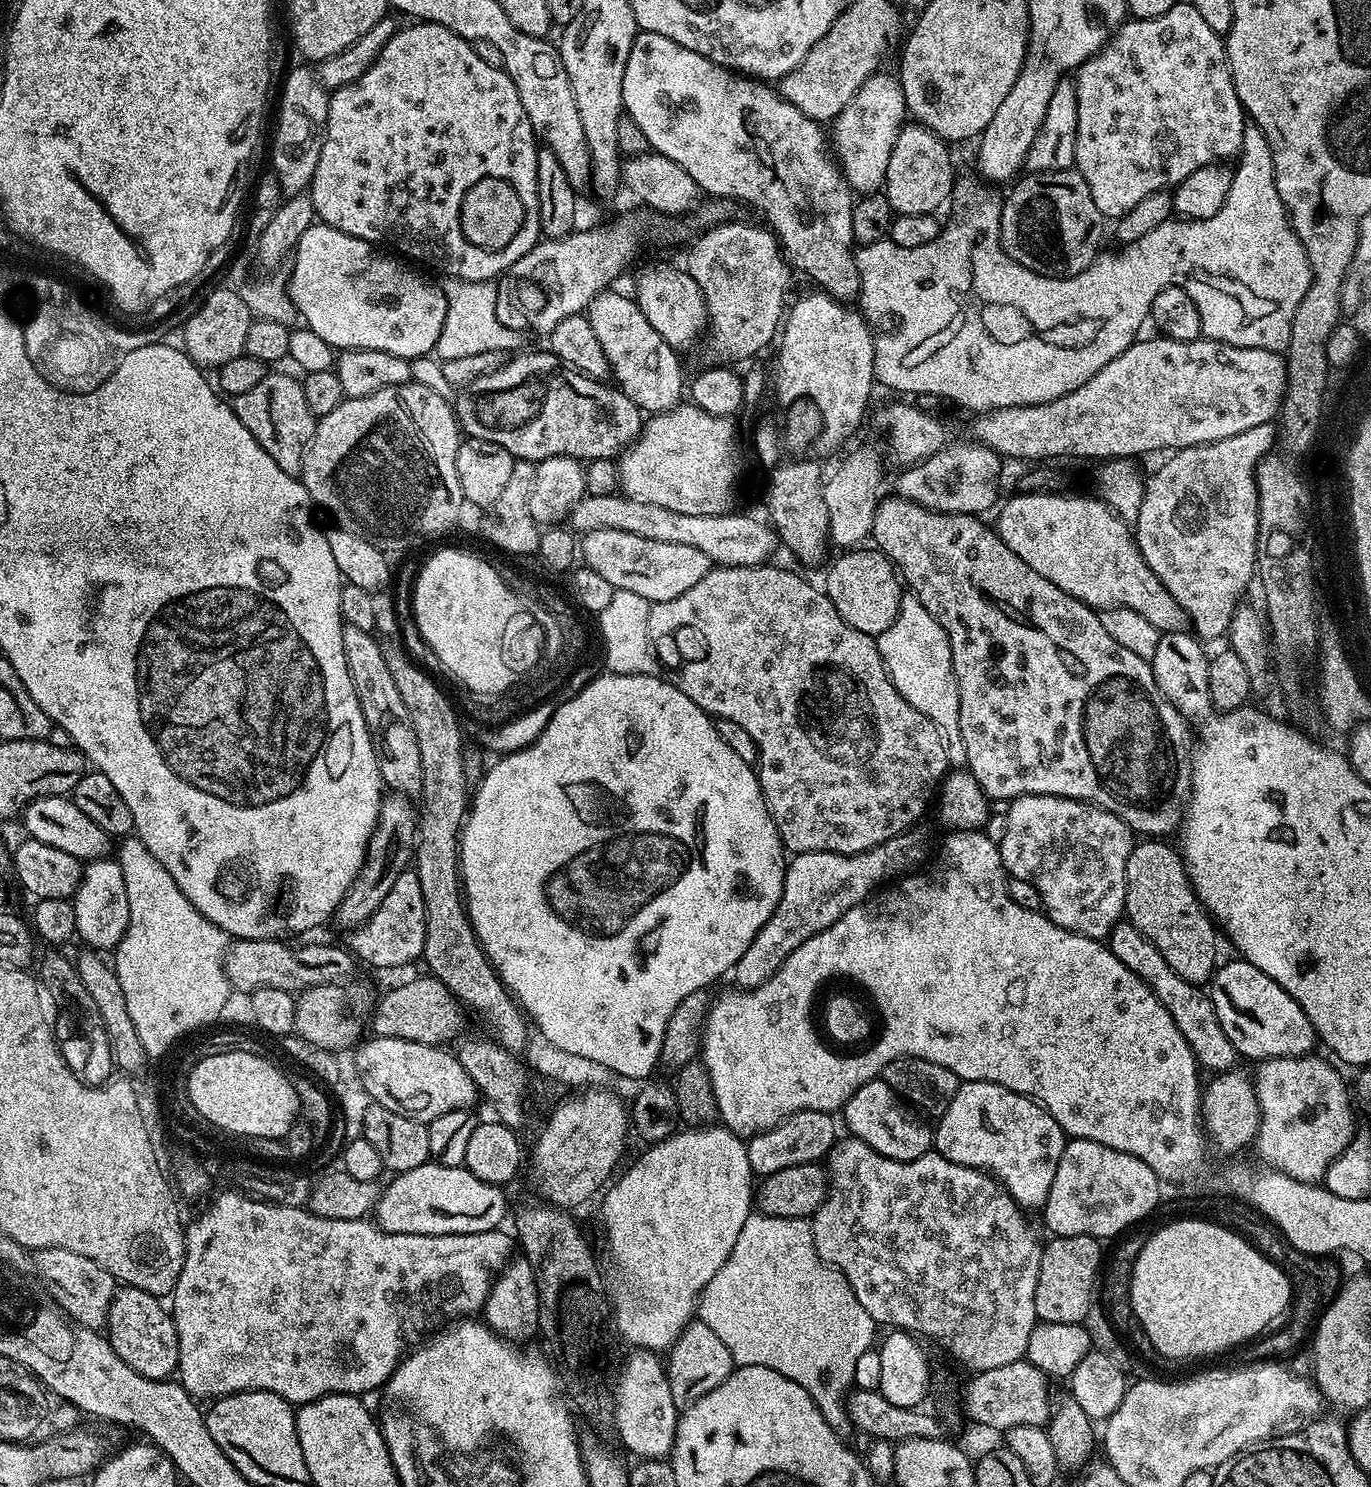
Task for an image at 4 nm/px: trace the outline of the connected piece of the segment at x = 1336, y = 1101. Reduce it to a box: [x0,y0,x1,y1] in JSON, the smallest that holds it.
[1254,1054,1354,1184]

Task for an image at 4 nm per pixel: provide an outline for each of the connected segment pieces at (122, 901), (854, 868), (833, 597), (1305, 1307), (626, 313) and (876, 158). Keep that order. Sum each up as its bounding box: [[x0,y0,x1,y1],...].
[[71,858,130,949],[730,830,924,990],[822,550,902,638],[1242,1218,1342,1362],[586,290,686,414],[834,70,906,194]]

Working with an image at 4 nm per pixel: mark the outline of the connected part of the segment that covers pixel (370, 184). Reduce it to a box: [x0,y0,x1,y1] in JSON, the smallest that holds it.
[310,22,542,282]

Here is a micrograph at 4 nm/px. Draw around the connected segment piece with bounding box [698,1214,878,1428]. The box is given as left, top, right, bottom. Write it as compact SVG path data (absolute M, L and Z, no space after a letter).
M763 1214L748 1216L746 1226L742 1226L742 1230L738 1234L738 1242L734 1242L734 1250L730 1250L730 1258L726 1258L722 1270L718 1270L718 1274L714 1274L714 1278L710 1278L710 1282L700 1295L698 1316L706 1326L710 1326L710 1330L714 1330L714 1334L718 1334L718 1338L722 1338L722 1342L726 1342L726 1350L730 1350L733 1365L766 1366L770 1370L778 1370L778 1374L790 1378L790 1382L798 1382L798 1386L802 1386L802 1390L806 1390L806 1394L810 1394L810 1398L814 1398L818 1410L822 1410L822 1418L826 1418L826 1422L831 1428L848 1428L853 1425L852 1421L848 1419L846 1397L853 1387L854 1365L858 1363L858 1358L862 1358L862 1354L866 1354L873 1347L874 1341L877 1339L878 1325L870 1318L870 1314L866 1314L862 1302L858 1302L854 1290L846 1282L846 1278L841 1272L820 1259L818 1250L814 1246L812 1225L807 1219L799 1216L778 1218Z

